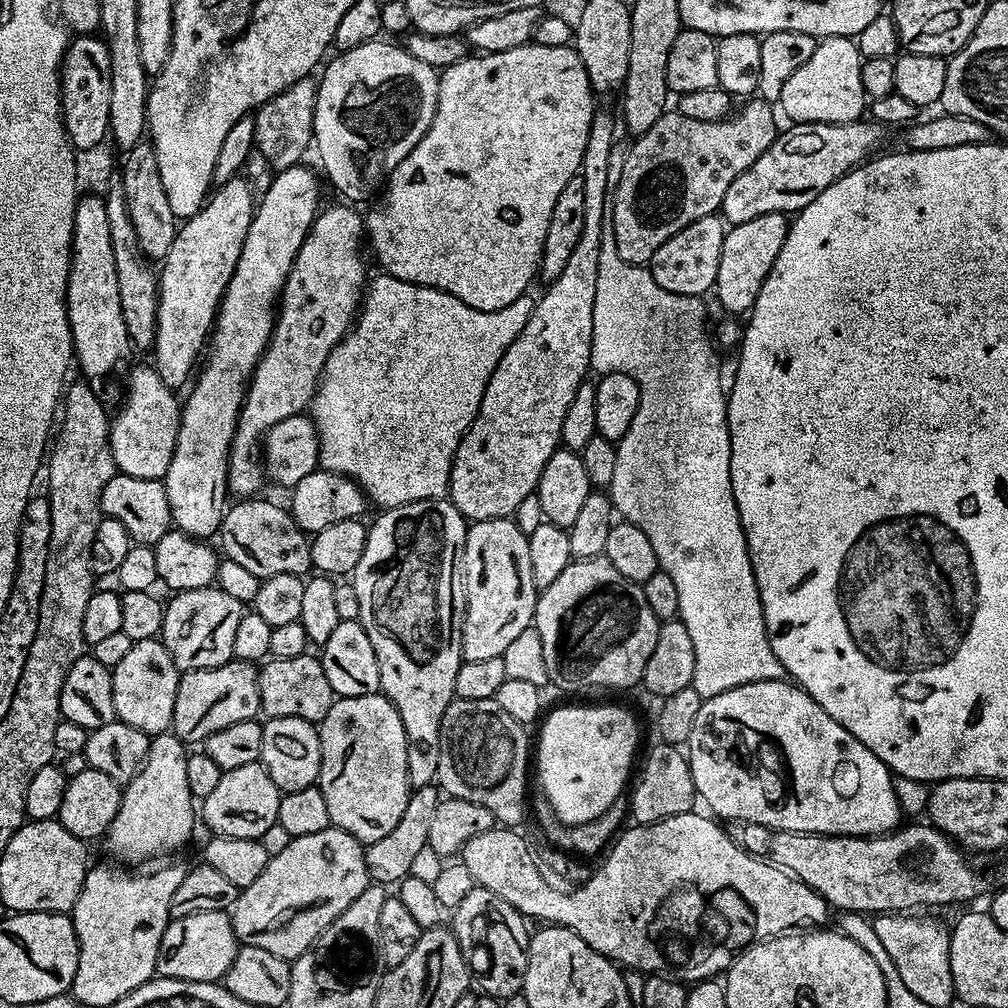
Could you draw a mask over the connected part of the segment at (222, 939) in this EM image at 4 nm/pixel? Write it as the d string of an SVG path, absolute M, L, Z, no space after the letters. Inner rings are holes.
M227 911L186 914L169 920L158 946L155 975L165 980L215 984L223 981L236 957L238 941Z

